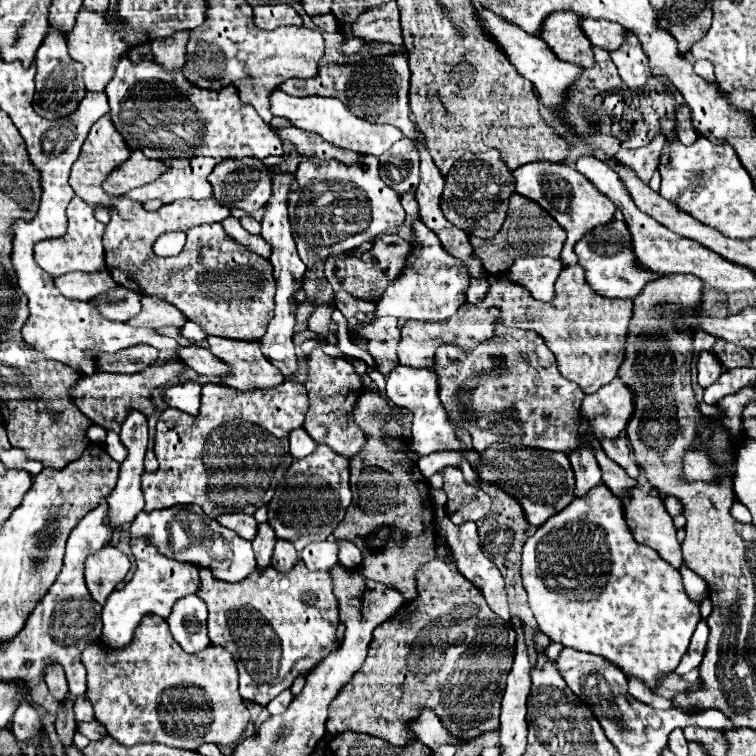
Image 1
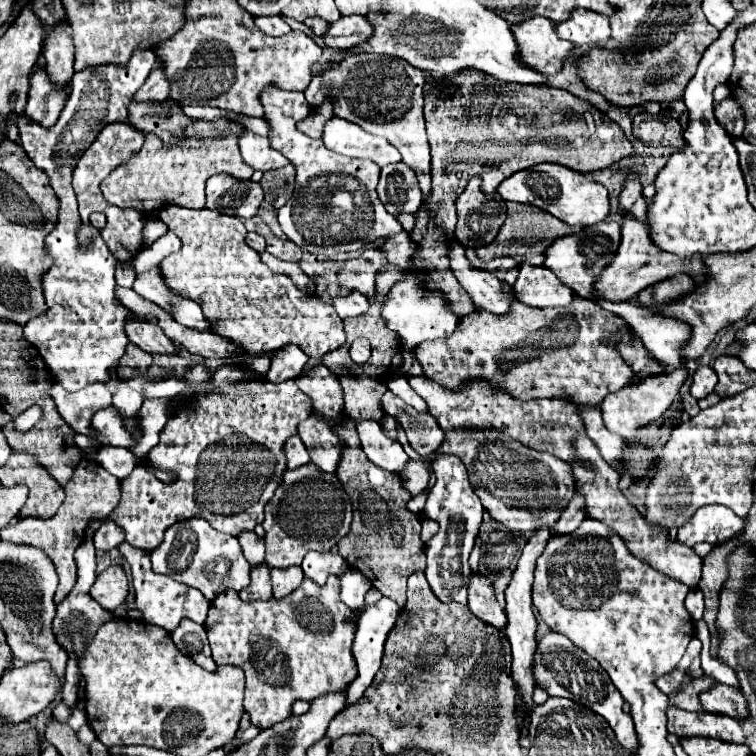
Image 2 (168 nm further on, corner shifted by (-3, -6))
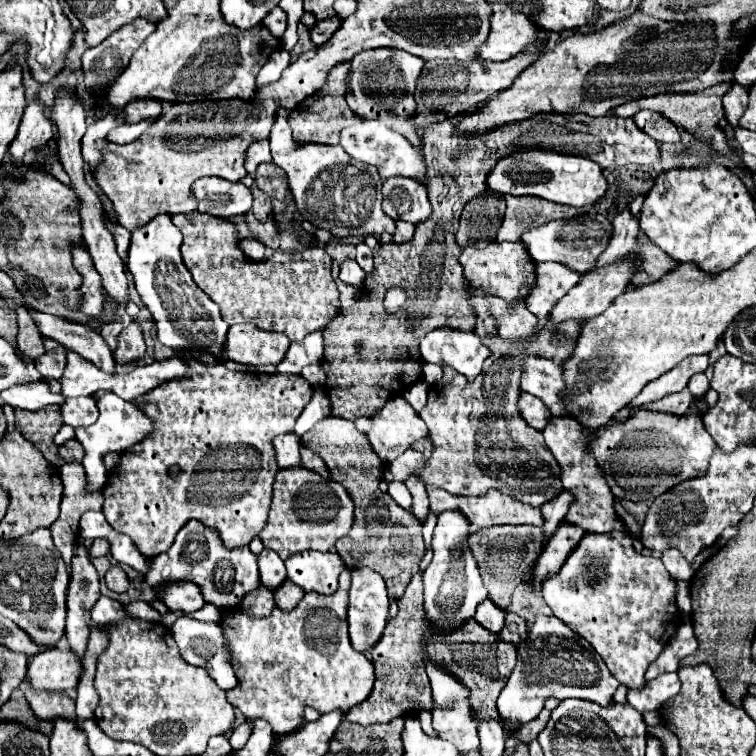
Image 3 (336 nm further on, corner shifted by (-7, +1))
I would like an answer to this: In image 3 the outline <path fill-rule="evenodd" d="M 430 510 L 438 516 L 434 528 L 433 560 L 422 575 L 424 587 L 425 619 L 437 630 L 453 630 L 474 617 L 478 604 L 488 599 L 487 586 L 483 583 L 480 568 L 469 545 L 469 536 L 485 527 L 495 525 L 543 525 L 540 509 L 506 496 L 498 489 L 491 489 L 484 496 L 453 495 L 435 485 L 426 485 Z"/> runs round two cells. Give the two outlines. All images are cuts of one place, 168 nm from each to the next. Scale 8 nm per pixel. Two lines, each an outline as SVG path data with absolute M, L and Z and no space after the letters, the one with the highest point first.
M426 485L426 492L428 495L430 510L435 515L443 513L444 511L456 510L464 516L467 516L470 523L468 532L474 535L474 532L485 527L495 527L495 525L531 525L540 527L543 525L543 517L540 509L534 508L528 503L521 503L506 496L506 493L499 492L498 489L491 489L484 493L484 496L468 497L453 495L442 488L436 488L435 485Z
M450 510L439 513L437 525L434 528L433 560L422 575L424 587L425 619L437 630L453 630L474 617L478 604L488 599L487 586L483 583L480 568L469 545L467 516L460 511Z

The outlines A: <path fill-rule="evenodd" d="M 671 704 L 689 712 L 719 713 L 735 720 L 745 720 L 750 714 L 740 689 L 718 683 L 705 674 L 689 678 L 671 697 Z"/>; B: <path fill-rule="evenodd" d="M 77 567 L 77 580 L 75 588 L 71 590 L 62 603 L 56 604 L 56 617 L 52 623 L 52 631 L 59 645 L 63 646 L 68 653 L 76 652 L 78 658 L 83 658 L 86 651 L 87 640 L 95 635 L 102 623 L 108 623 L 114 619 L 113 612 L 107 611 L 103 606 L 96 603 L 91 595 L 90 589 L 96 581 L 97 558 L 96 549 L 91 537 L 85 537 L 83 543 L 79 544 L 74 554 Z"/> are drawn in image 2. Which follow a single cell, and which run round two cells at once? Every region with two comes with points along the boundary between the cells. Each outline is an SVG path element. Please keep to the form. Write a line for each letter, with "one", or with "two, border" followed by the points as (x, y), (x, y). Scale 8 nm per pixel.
A: two, border (718, 684), (707, 690), (700, 697), (701, 704), (706, 711)
B: one

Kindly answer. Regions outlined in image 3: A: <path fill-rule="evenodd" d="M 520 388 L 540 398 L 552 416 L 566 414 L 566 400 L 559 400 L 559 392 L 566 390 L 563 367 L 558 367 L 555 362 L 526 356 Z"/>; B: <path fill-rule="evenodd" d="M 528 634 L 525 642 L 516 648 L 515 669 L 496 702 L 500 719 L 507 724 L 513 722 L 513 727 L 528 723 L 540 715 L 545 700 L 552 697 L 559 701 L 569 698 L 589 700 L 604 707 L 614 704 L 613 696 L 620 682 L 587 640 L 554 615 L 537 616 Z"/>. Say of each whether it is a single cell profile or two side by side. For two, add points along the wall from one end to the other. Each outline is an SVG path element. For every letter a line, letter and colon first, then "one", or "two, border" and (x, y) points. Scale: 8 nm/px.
A: one
B: one

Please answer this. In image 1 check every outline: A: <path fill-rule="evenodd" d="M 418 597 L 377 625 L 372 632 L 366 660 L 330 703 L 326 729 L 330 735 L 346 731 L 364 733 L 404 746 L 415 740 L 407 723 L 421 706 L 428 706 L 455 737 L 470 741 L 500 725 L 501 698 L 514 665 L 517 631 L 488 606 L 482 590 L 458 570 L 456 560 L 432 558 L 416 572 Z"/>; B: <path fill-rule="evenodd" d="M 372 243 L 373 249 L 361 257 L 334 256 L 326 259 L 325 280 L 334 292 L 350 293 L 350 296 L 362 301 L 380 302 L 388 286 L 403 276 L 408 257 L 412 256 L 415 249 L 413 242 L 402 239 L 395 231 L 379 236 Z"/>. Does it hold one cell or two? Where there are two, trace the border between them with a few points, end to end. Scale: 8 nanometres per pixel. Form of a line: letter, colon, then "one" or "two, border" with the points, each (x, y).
A: one
B: one

